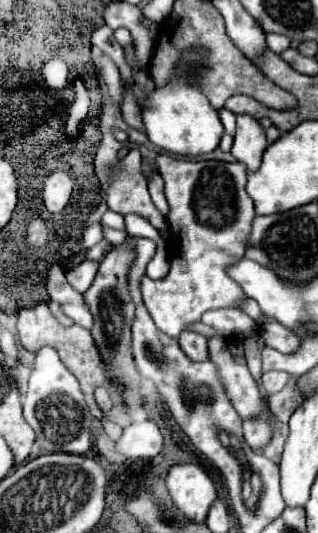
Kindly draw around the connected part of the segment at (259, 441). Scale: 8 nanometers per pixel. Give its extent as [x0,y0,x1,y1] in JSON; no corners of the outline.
[243,419,271,449]

